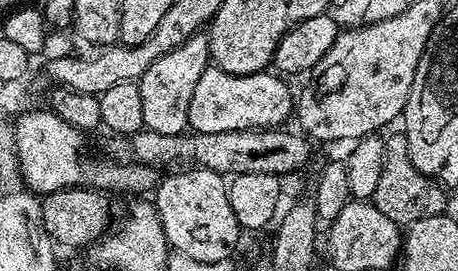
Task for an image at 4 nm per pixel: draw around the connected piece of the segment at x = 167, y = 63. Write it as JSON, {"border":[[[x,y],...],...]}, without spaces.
{"border":[[[199,32],[184,40],[180,48],[172,48],[172,52],[160,56],[160,60],[156,60],[156,64],[144,72],[137,83],[140,104],[144,108],[145,129],[160,132],[160,136],[176,136],[189,127],[188,104],[192,104],[192,91],[211,62],[210,39],[205,33]]]}

